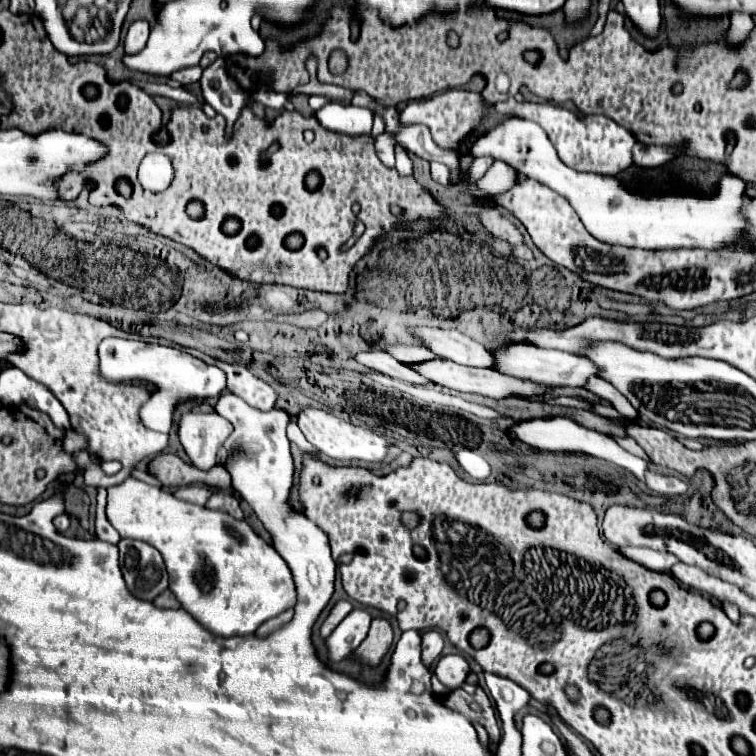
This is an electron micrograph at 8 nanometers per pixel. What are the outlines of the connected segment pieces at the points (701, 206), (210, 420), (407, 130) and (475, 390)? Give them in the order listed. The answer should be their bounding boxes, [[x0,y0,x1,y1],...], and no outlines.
[[469,118,745,250],[179,412,233,468],[351,92,459,172],[407,358,547,398]]

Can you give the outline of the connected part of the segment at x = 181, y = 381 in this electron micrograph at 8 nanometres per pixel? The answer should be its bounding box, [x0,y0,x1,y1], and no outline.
[99,338,225,434]

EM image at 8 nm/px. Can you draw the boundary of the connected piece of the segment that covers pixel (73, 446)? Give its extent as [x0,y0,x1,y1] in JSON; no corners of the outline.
[63,430,87,453]

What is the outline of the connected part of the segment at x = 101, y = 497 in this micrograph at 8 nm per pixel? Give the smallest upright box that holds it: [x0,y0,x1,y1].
[95,488,121,544]

